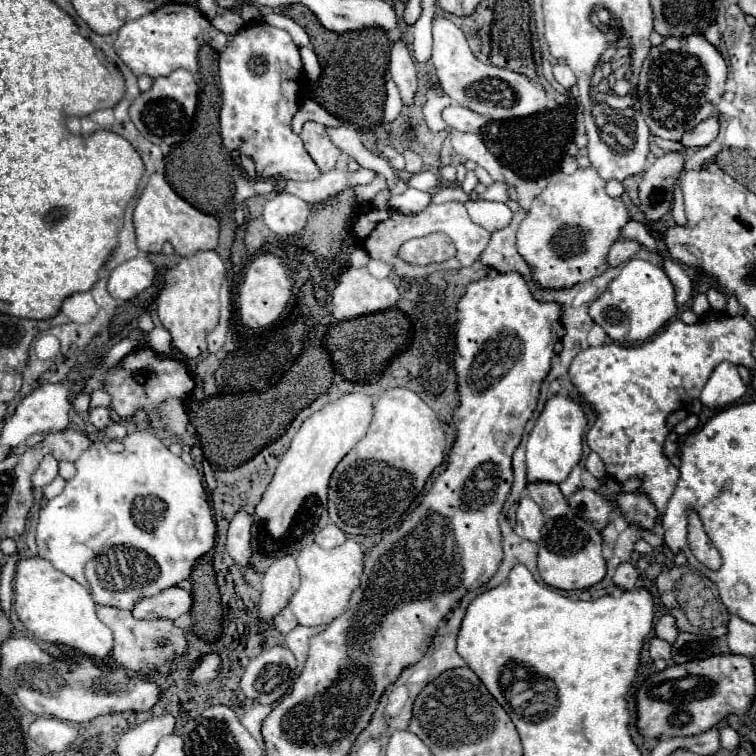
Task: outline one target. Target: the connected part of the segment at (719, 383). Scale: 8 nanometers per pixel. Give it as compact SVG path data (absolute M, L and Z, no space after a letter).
M722 362L714 368L712 376L708 378L700 402L708 408L726 408L734 400L738 400L746 392L746 384L742 382L738 368L730 362Z

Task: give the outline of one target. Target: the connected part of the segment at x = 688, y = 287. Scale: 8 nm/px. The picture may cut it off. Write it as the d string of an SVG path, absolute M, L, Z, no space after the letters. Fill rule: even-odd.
M670 258L664 260L664 272L668 274L674 290L676 290L676 302L686 304L692 300L692 280L688 274L682 270L682 266Z

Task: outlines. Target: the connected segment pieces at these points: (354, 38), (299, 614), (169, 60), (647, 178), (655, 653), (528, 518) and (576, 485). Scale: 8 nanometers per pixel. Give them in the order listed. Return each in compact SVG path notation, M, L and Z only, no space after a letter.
M292 4L284 10L294 22L298 22L310 36L314 50L318 54L320 66L322 66L322 76L320 76L320 90L322 96L314 96L314 100L340 118L346 124L356 126L358 130L370 130L380 124L382 116L382 104L386 98L386 68L388 68L388 56L390 54L390 40L388 34L380 28L368 28L360 32L345 32L337 34L324 30L320 26L318 18L300 4Z
M314 539L314 544L310 544L310 546L306 546L304 550L300 550L300 552L298 552L298 570L300 570L300 576L302 576L302 584L300 584L300 588L296 590L296 594L288 600L288 608L294 612L294 616L296 616L298 624L302 624L302 626L320 626L320 624L328 624L328 622L332 622L336 616L340 616L340 614L348 608L350 594L352 594L352 592L356 590L356 586L360 584L360 574L362 574L362 568L364 568L364 554L362 554L362 546L360 546L358 542L354 542L354 540L346 540L342 546L336 546L336 548L332 548L332 550L326 550L326 548L316 546L316 541Z
M162 4L162 8L156 8L154 12L138 20L124 22L124 26L116 34L114 48L120 60L134 72L136 78L140 76L156 78L156 76L168 76L176 68L198 72L198 48L204 42L210 42L216 50L222 52L222 48L228 42L228 36L216 30L192 6Z
M666 152L642 176L638 186L640 210L644 212L646 226L656 224L672 204L672 192L684 168L680 152Z
M650 638L648 642L648 654L652 658L664 658L664 660L670 660L670 644L660 640L660 638Z
M522 496L516 510L516 534L530 542L538 542L543 525L544 516L538 504L530 496Z
M576 466L576 468L570 472L570 476L568 476L564 482L560 482L560 484L558 484L558 486L560 486L560 490L562 490L562 494L564 494L566 498L570 498L576 490L580 490L580 488L582 488L580 476L582 476L582 468L580 468L580 466Z

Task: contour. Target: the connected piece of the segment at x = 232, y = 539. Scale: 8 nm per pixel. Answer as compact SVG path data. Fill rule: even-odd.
M238 510L228 526L226 552L242 568L246 568L250 558L250 526L252 526L252 516L246 510Z

